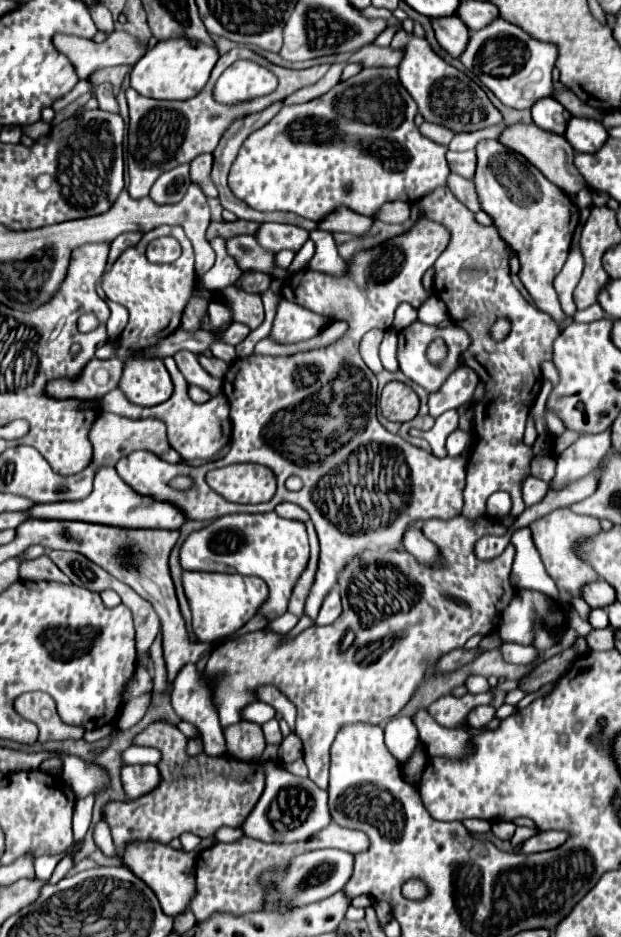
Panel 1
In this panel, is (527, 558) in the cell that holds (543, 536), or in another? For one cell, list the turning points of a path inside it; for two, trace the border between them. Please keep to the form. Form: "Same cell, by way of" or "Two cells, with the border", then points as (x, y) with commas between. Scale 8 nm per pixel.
Two cells, with the border (529, 527), (532, 531), (533, 545), (536, 545), (537, 553), (540, 553), (541, 561), (544, 563), (549, 577), (553, 578), (557, 587)

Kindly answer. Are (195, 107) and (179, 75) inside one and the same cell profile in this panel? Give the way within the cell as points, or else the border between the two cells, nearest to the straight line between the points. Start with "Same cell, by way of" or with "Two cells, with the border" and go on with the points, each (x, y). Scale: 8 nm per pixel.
Two cells, with the border (147, 98), (165, 101), (184, 101), (197, 96), (210, 79), (210, 74), (217, 62)

